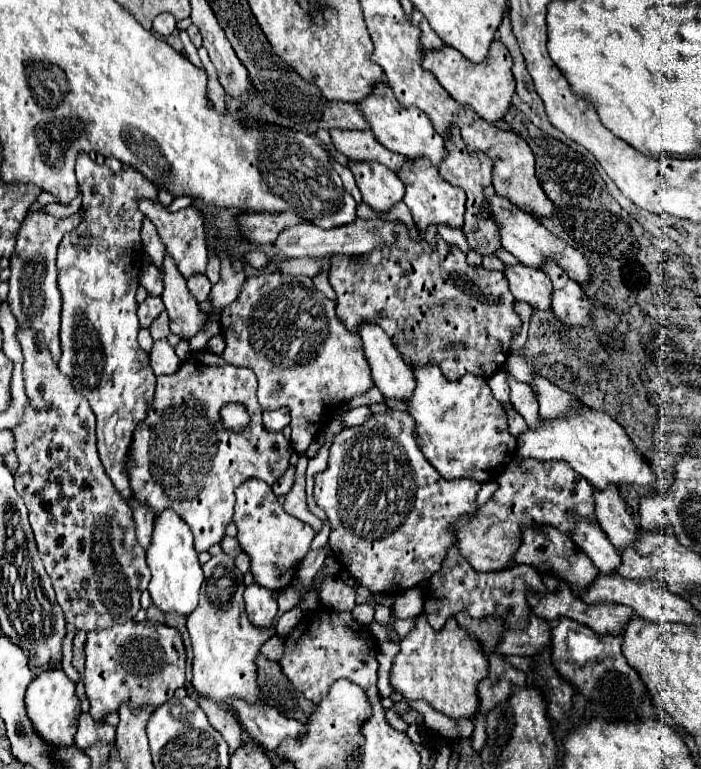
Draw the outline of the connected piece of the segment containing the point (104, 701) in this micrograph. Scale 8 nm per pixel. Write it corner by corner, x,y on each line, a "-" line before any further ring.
126,621
122,625
114,625
102,631
90,631
86,639
86,669
84,669
84,689
90,699
90,715
94,719
104,719
106,711
118,711
122,701
128,701
134,709
146,705
162,705
166,703
178,687
186,683
186,649
180,637
180,631
162,623
134,623

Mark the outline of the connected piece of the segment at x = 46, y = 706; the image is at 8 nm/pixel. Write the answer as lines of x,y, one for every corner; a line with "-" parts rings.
62,669
46,671
28,685
26,713
38,737
42,737
50,747
72,747
74,745
74,733
78,727
78,717
80,717
80,699
76,697
76,685
64,675

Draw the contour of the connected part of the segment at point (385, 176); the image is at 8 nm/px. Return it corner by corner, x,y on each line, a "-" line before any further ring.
350,161
348,167
360,187
364,201
372,209
386,213
394,203
402,201
404,183
398,179
396,173
390,173
390,169
386,169
384,165

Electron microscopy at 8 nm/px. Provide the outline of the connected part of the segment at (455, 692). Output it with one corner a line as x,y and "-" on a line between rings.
420,613
416,615
414,629
400,641
400,651
396,653
390,671
390,683
406,699
424,699
436,711
452,719
470,719
480,705
476,685
486,675
488,657
484,657
482,645
478,645
478,641
474,641
466,629
458,627
454,617
446,623
446,627
434,631
426,621
426,613

